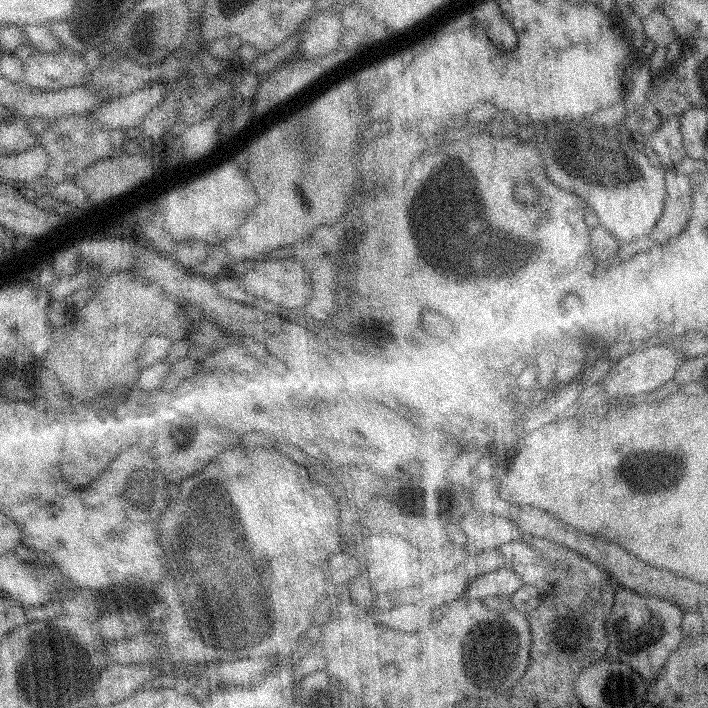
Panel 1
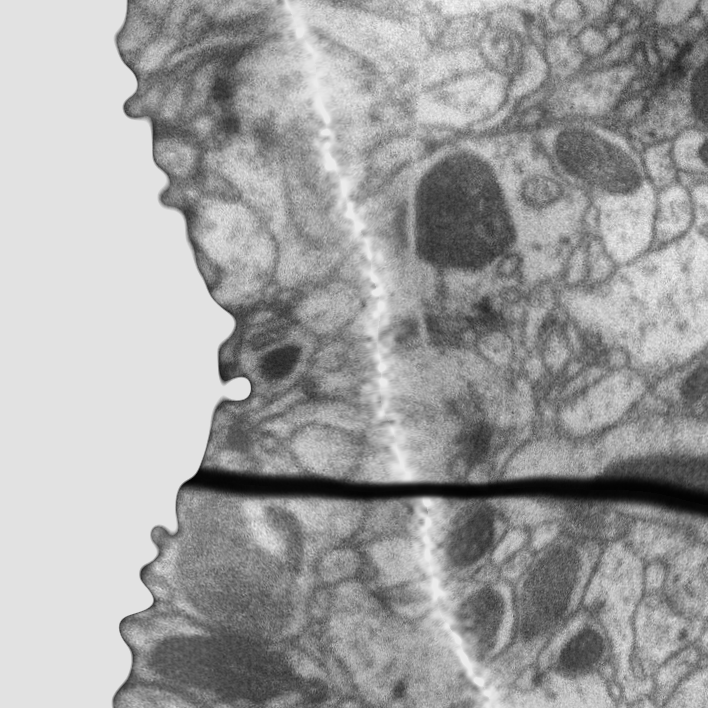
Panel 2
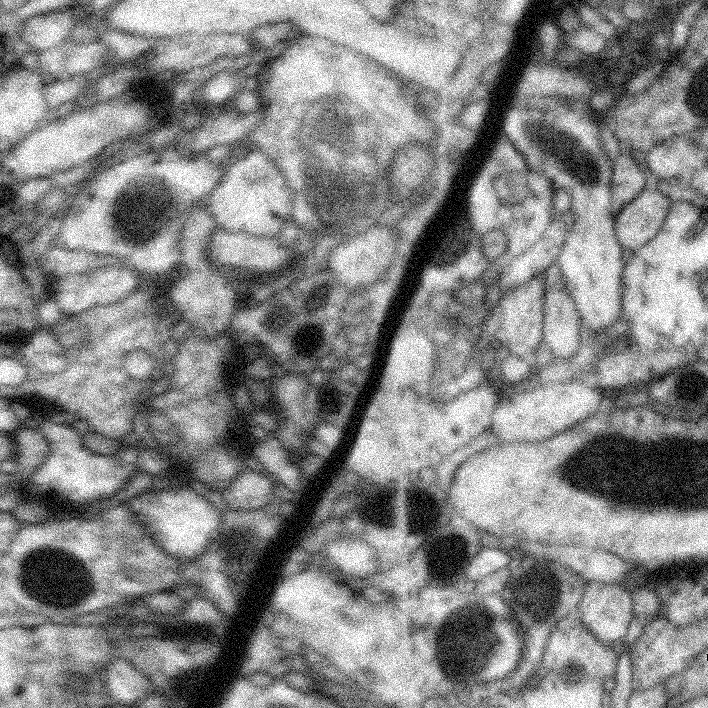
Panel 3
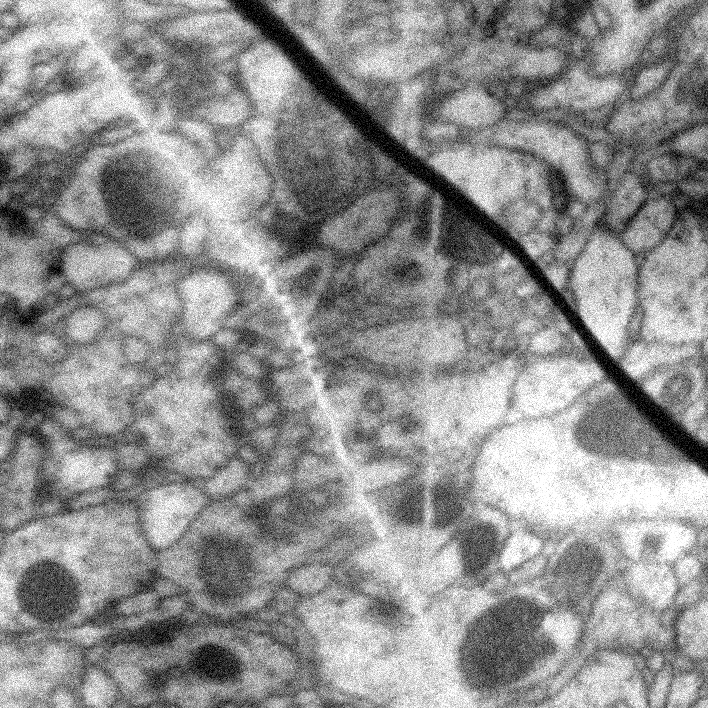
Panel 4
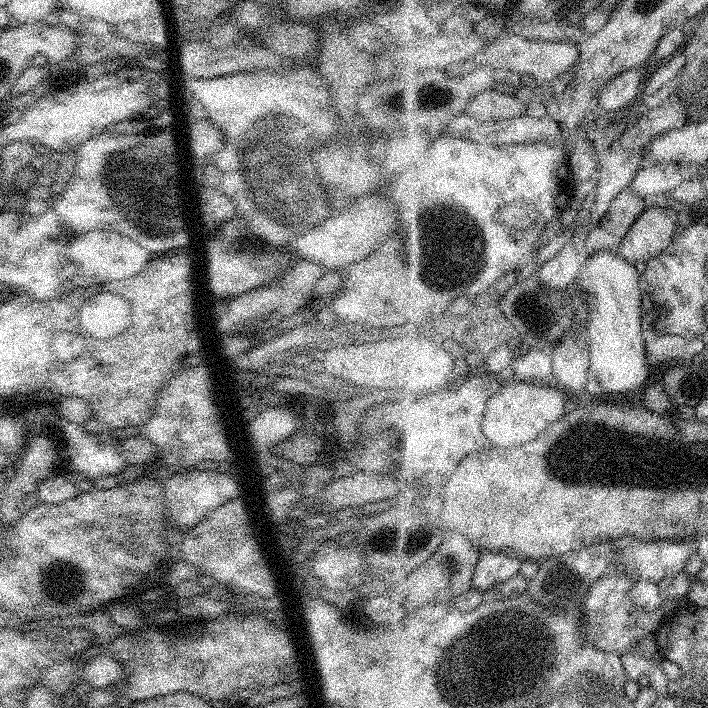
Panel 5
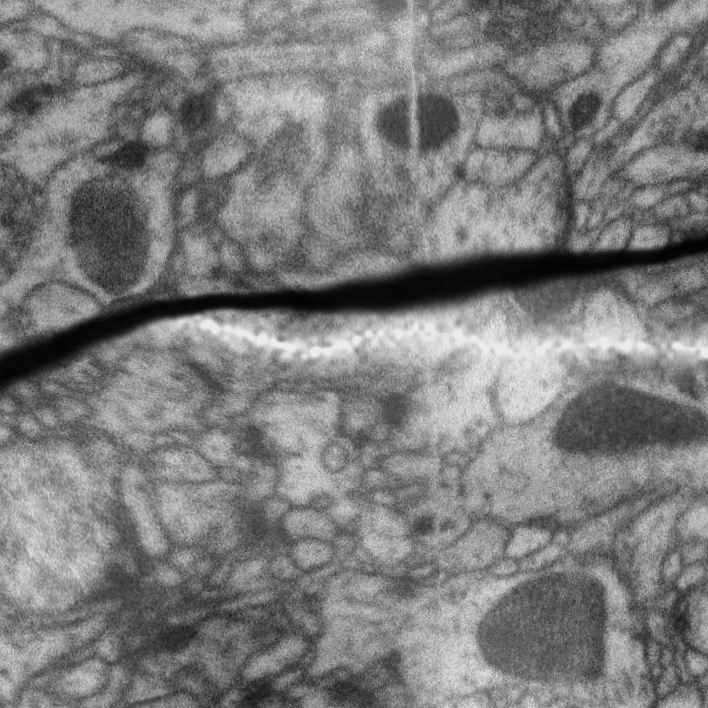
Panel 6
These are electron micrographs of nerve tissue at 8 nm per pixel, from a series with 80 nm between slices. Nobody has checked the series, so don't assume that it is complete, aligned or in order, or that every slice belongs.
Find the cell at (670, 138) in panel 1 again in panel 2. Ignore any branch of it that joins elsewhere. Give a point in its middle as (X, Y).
(663, 171)

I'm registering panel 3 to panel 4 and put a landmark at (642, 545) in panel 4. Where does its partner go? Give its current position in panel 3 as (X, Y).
(605, 569)

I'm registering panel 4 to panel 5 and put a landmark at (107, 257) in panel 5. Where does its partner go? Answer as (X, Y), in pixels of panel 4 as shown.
(92, 264)

